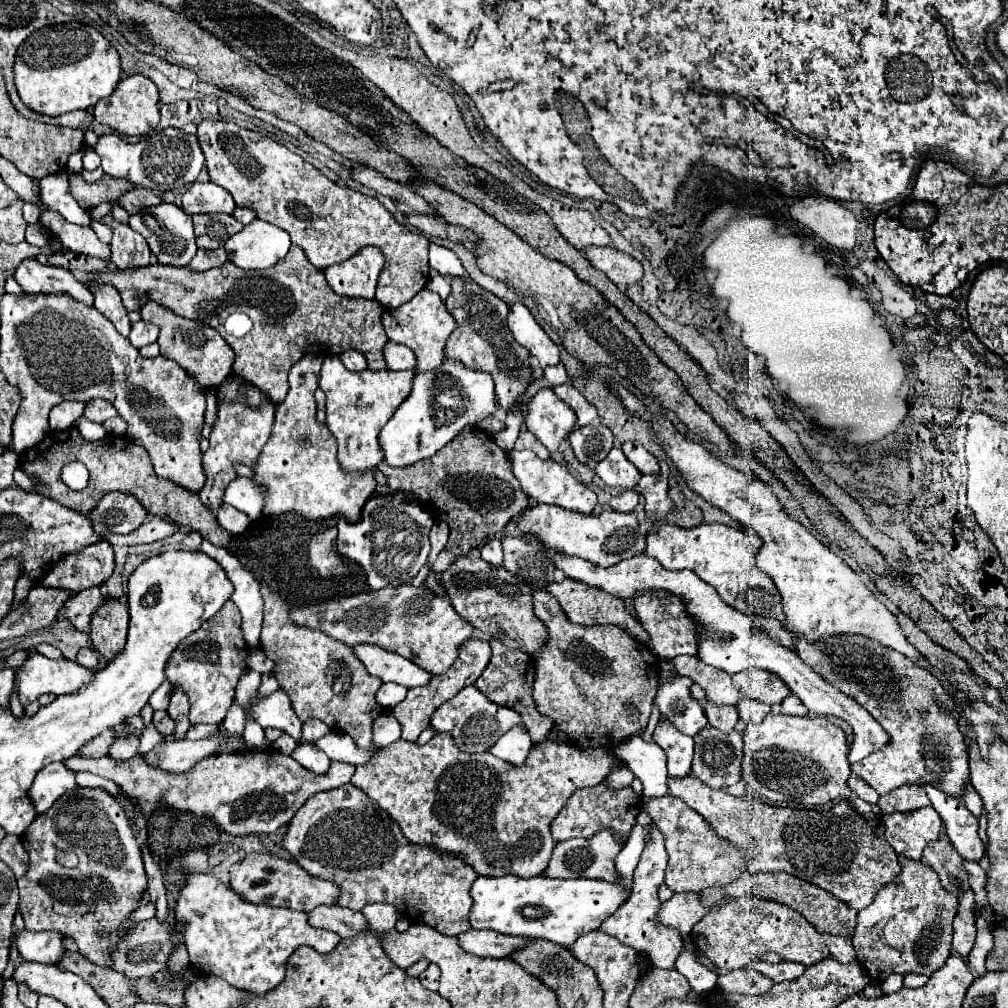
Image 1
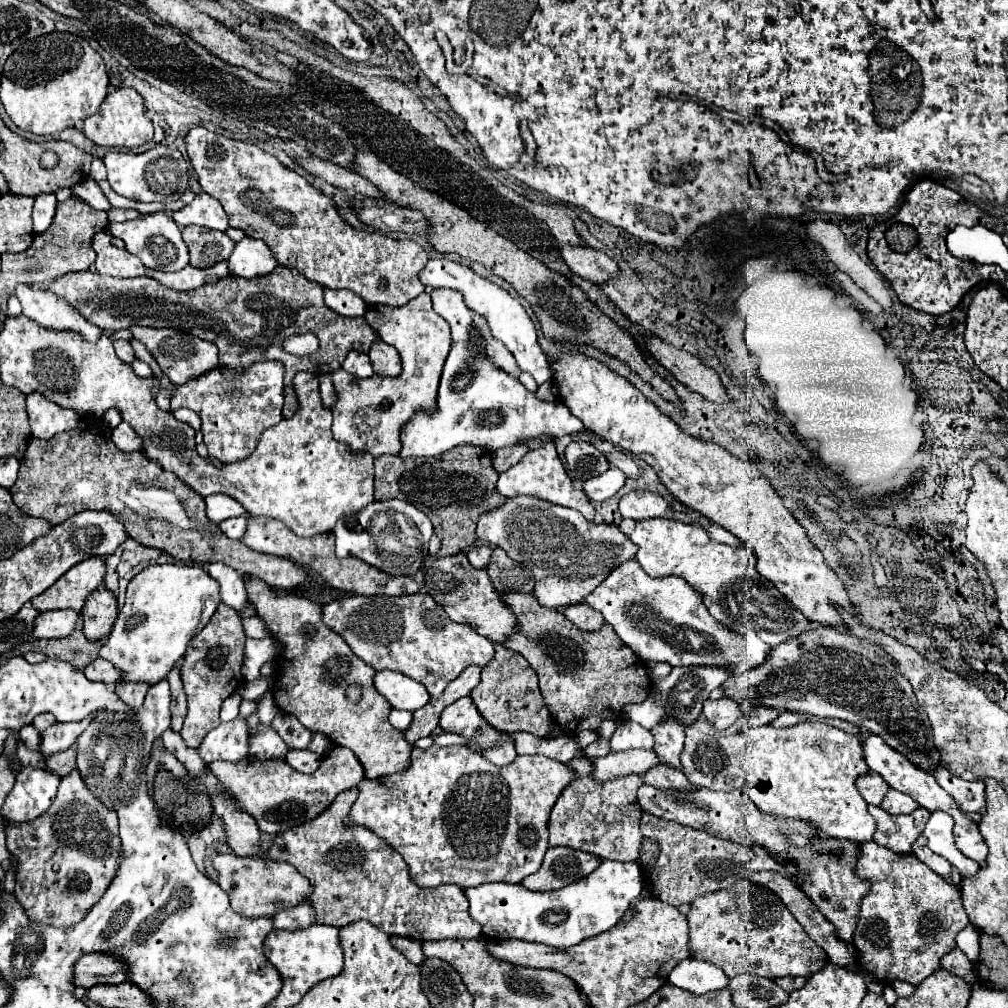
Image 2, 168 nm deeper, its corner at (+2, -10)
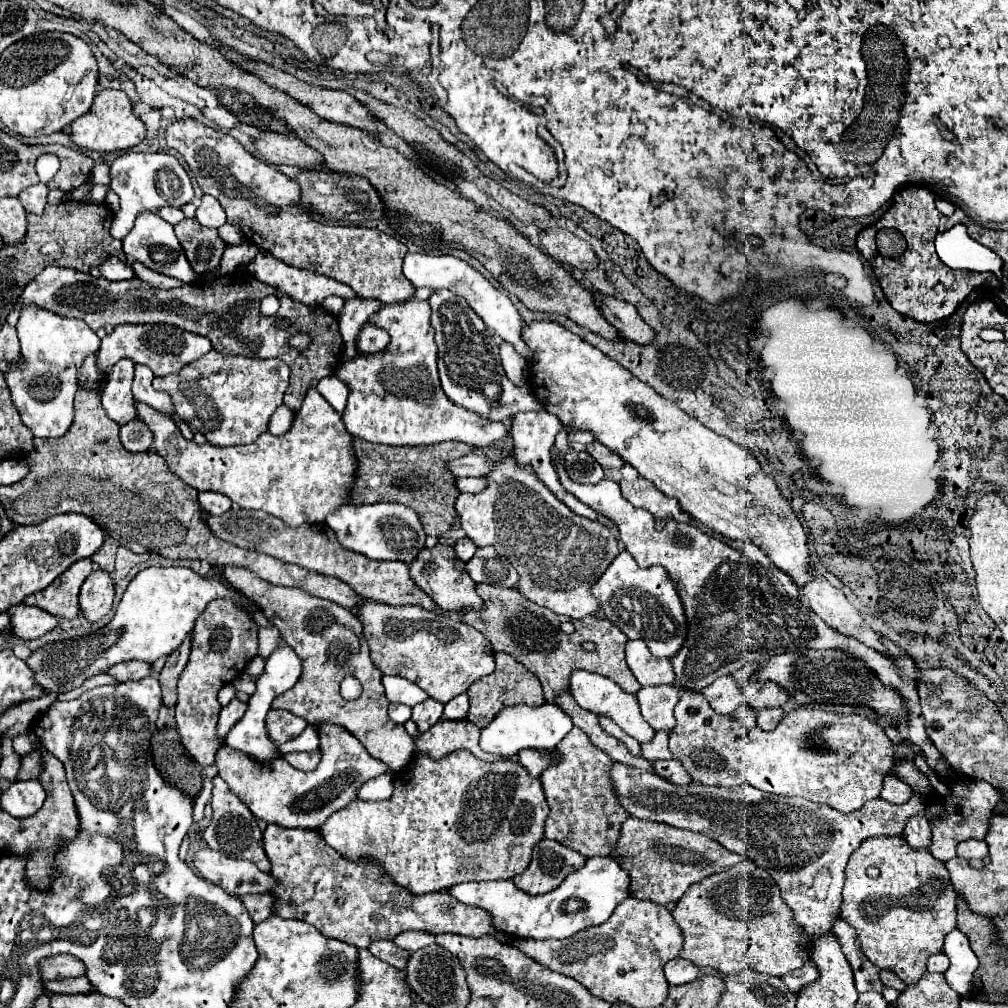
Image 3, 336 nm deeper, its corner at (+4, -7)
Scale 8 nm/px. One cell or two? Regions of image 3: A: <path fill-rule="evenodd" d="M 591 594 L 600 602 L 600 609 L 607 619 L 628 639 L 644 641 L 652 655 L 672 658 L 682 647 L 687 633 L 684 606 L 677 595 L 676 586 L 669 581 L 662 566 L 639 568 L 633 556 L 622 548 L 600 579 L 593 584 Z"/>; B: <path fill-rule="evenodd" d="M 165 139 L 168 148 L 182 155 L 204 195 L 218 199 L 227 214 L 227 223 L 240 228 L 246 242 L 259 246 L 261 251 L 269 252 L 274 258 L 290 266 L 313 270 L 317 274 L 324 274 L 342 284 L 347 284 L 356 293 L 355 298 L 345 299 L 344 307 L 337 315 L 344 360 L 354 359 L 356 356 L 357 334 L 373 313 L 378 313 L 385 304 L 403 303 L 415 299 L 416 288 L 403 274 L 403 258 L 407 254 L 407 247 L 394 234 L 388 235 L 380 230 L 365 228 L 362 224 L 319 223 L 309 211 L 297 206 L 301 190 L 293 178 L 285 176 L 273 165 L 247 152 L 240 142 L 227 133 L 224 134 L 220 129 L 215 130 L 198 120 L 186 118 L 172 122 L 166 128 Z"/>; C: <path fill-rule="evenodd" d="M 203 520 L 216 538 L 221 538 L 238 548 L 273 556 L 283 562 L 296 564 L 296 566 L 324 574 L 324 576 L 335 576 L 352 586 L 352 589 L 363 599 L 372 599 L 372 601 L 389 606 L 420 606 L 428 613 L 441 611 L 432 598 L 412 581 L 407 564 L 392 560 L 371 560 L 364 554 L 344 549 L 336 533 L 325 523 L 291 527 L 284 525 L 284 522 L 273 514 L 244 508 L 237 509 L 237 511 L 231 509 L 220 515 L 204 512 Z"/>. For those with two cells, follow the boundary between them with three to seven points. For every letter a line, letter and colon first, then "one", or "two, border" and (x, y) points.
A: one
B: two, border (356, 297), (374, 298), (384, 304)
C: one

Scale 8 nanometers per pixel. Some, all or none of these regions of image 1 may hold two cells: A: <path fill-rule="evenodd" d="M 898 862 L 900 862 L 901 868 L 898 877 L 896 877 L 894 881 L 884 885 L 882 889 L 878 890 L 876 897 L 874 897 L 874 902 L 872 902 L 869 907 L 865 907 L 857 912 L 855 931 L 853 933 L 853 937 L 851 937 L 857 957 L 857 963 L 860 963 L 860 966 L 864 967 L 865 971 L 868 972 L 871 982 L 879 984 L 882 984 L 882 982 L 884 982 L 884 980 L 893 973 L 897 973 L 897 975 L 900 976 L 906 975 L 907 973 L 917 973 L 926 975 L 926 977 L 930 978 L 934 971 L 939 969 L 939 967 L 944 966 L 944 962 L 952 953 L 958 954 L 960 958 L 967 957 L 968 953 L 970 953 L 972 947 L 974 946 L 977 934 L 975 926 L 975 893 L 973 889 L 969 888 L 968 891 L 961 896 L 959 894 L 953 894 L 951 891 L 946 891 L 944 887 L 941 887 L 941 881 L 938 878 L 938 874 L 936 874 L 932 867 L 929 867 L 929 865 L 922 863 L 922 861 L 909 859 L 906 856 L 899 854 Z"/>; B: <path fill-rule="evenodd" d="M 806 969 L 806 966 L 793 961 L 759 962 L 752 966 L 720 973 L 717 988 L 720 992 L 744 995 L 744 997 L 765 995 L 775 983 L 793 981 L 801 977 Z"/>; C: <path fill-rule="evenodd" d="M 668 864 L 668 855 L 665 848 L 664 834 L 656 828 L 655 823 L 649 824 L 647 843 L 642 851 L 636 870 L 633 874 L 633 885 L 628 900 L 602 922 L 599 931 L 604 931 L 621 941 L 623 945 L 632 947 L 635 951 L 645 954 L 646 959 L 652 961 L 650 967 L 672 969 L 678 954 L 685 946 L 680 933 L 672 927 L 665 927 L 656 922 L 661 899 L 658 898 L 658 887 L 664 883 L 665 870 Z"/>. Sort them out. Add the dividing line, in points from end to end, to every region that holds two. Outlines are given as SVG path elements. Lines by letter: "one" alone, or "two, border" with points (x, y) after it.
A: two, border (961, 896), (958, 900), (958, 908), (952, 922), (953, 933), (950, 943), (952, 952)
B: two, border (750, 968), (765, 974), (774, 983)
C: one

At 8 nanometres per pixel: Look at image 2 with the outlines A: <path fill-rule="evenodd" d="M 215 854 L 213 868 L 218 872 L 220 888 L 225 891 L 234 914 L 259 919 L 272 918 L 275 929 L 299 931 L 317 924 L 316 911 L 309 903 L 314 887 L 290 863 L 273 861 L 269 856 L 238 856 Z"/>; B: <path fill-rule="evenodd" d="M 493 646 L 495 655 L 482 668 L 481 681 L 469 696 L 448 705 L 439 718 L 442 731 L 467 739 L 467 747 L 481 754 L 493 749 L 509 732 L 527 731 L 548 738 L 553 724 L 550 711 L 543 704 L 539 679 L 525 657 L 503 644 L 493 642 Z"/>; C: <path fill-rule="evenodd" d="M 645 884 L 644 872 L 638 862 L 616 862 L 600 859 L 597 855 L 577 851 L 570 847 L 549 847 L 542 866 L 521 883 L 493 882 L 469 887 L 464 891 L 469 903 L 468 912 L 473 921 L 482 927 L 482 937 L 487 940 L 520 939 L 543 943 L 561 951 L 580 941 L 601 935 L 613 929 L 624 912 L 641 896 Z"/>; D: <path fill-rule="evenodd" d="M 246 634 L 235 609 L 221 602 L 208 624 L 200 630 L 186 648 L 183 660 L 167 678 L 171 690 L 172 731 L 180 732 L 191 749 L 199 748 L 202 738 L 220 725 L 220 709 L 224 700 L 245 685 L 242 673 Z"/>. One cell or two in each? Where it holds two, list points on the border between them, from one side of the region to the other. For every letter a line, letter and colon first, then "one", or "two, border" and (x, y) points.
A: two, border (308, 902), (284, 909), (270, 917)
B: two, border (468, 696), (473, 701), (477, 710), (493, 726), (504, 733)
C: two, border (602, 859), (601, 863), (586, 876), (556, 890), (531, 890), (520, 884)
D: two, border (178, 665), (179, 676), (186, 695), (187, 707), (180, 731)

